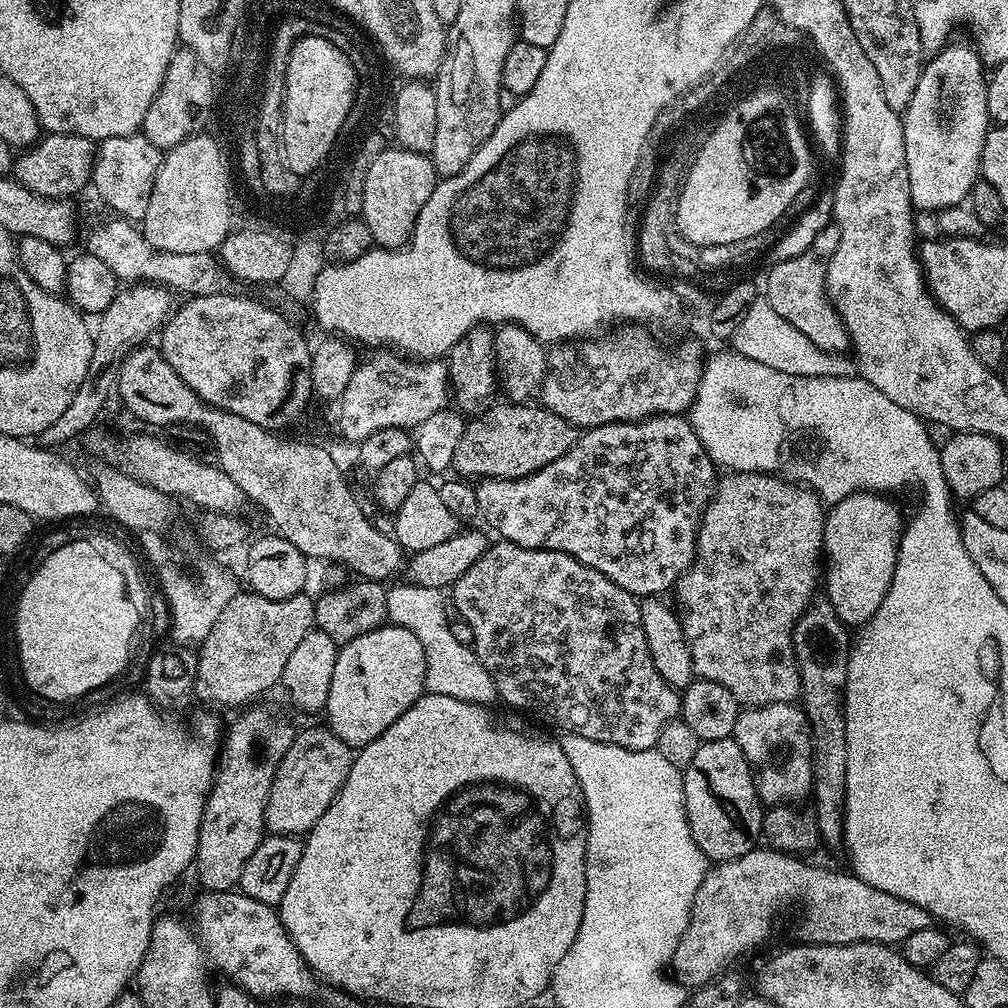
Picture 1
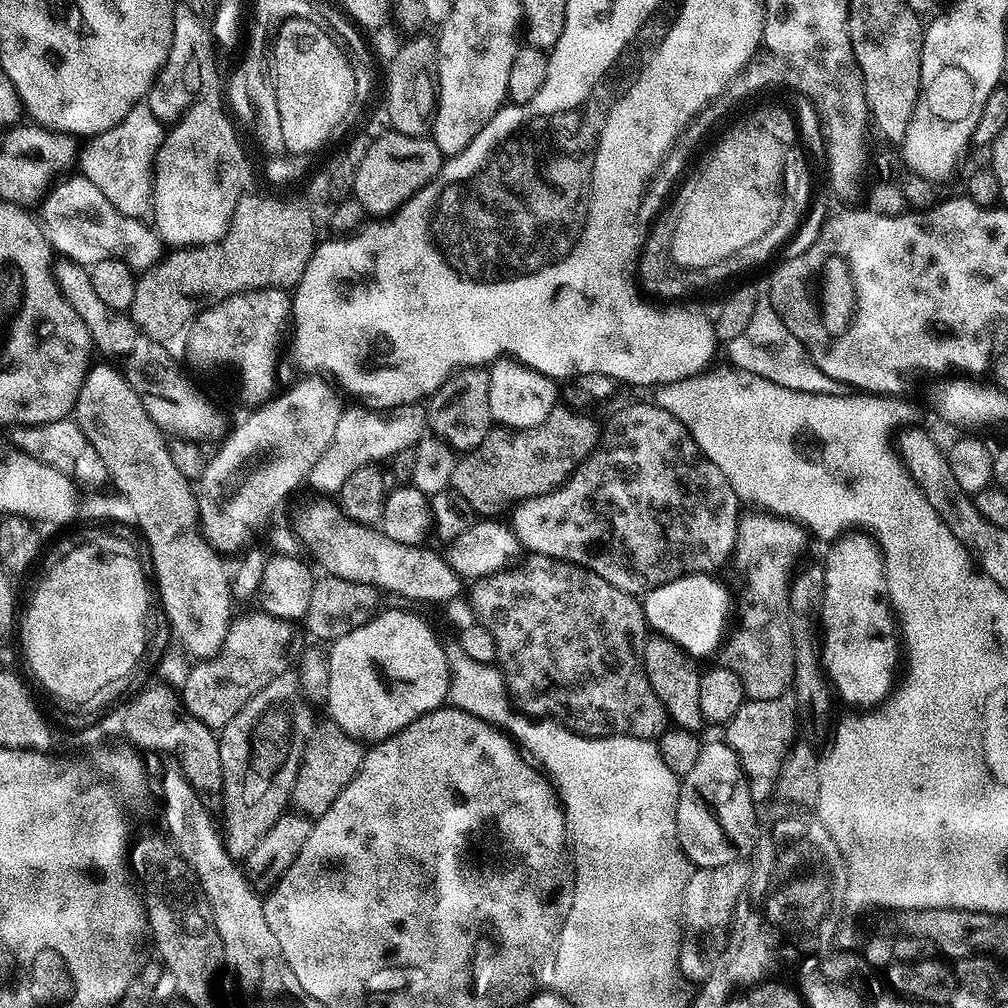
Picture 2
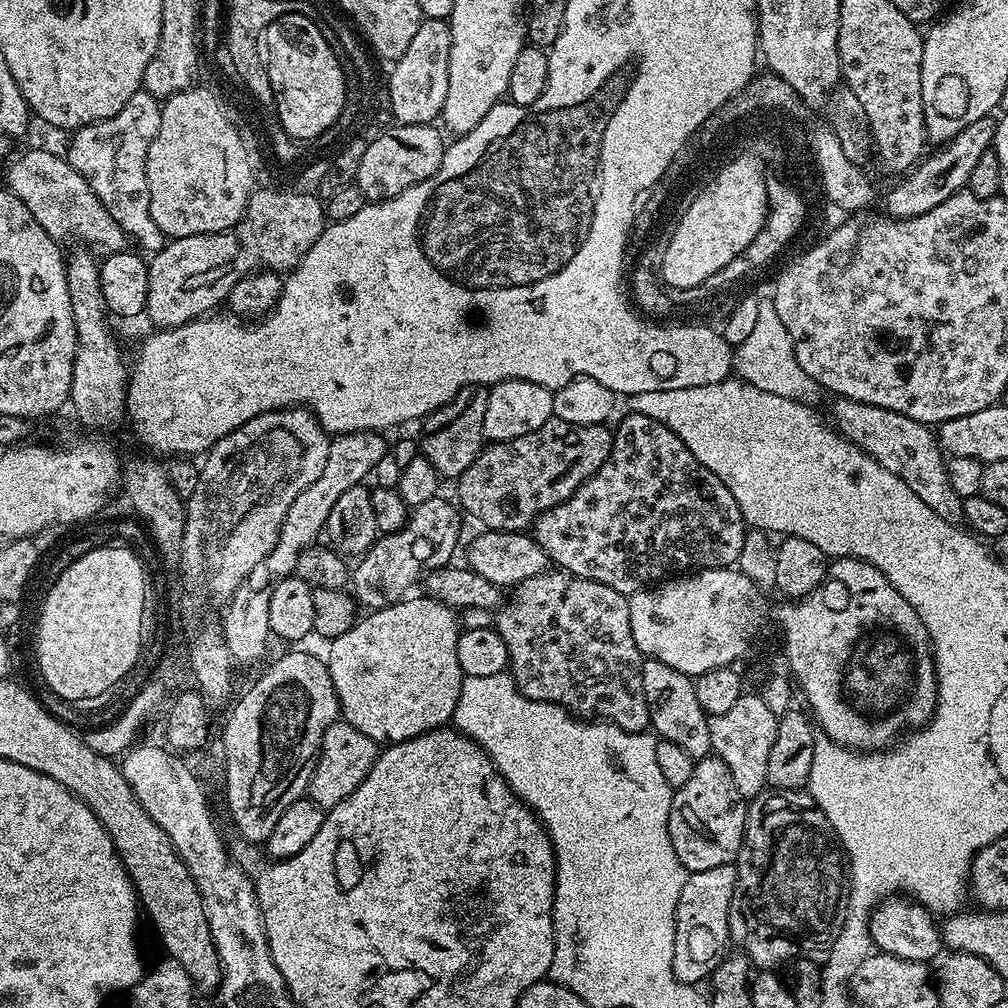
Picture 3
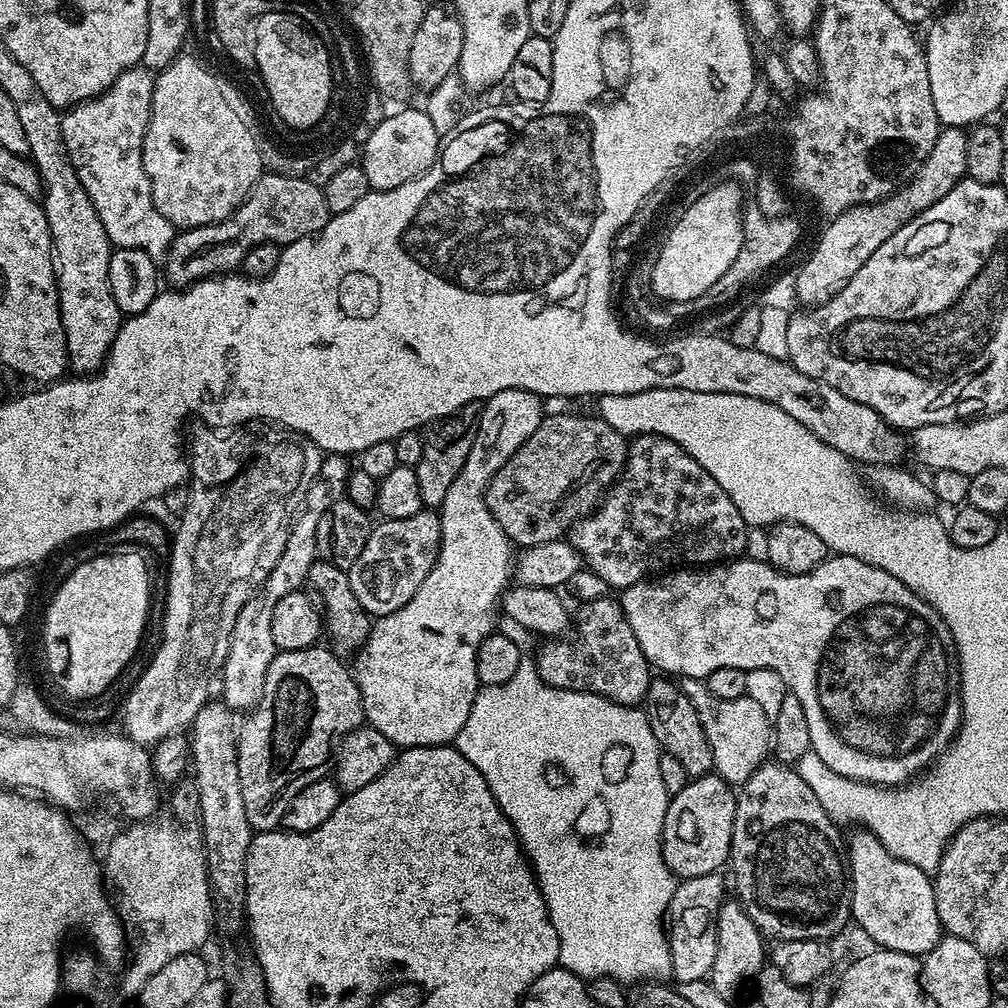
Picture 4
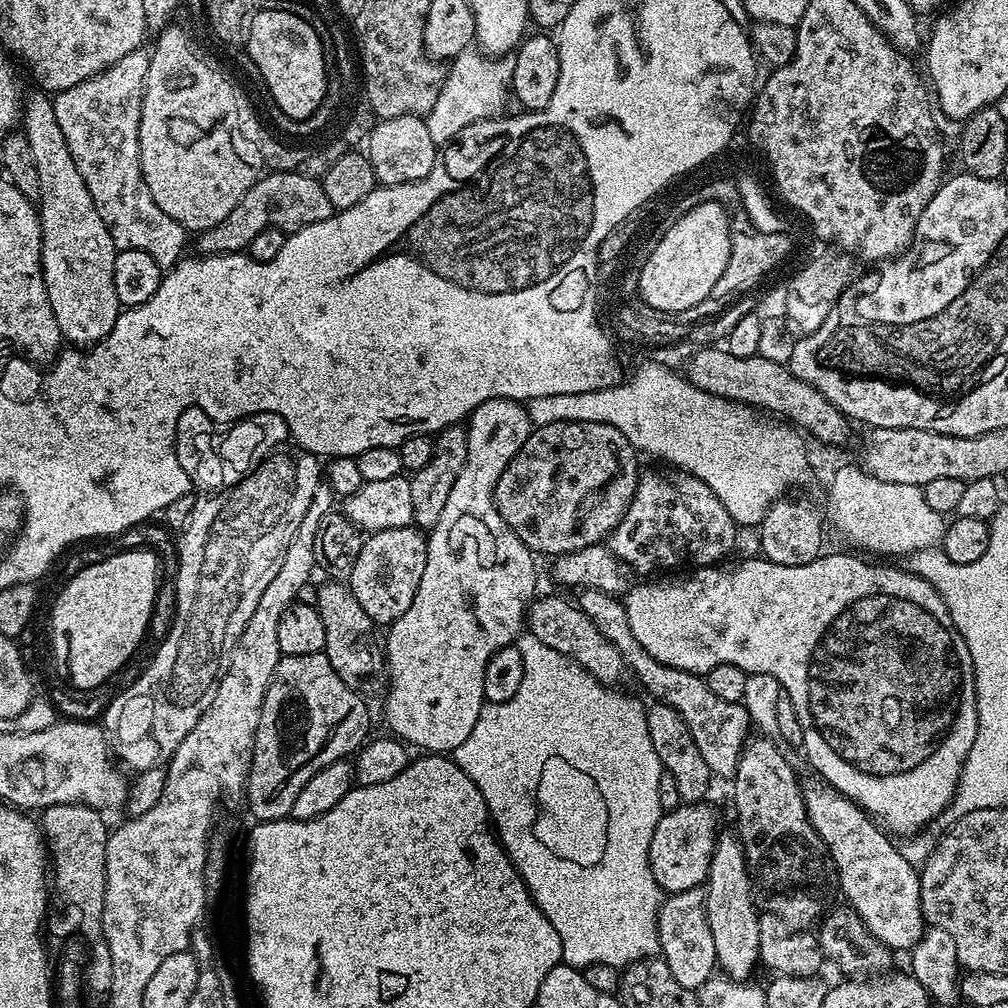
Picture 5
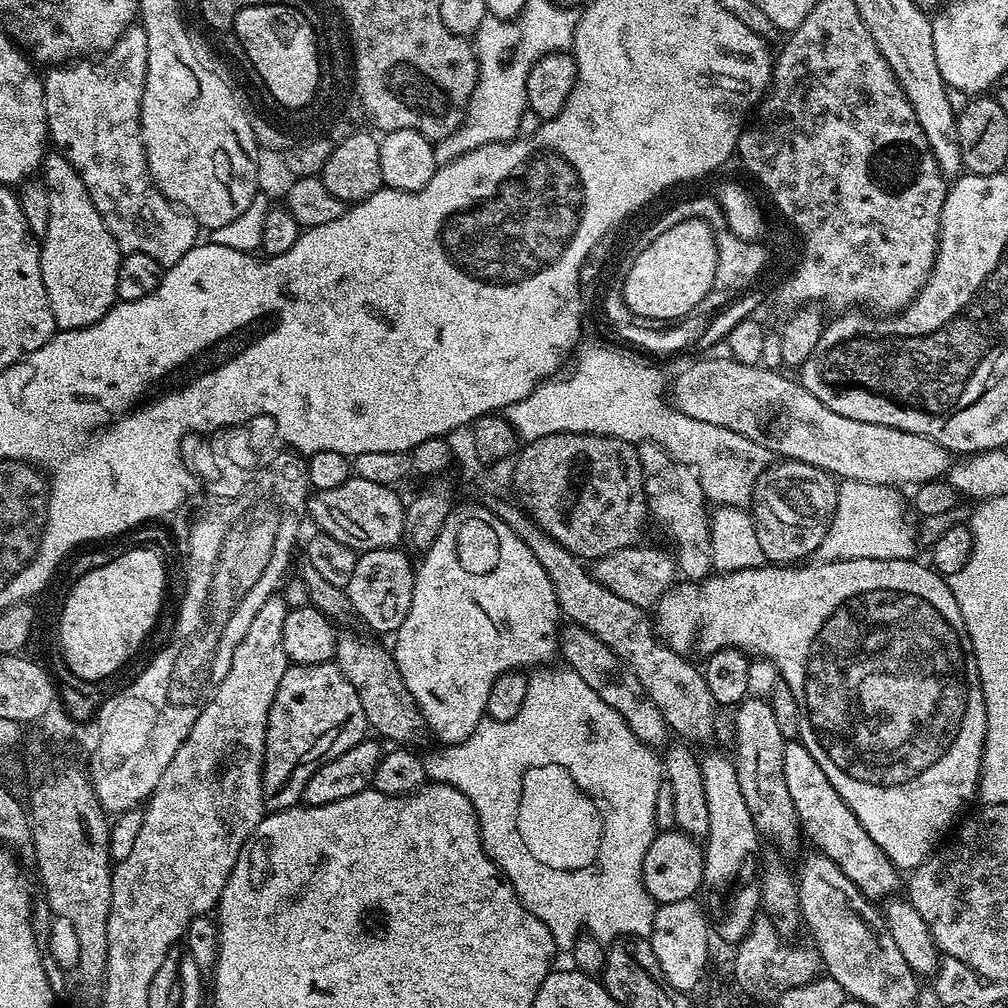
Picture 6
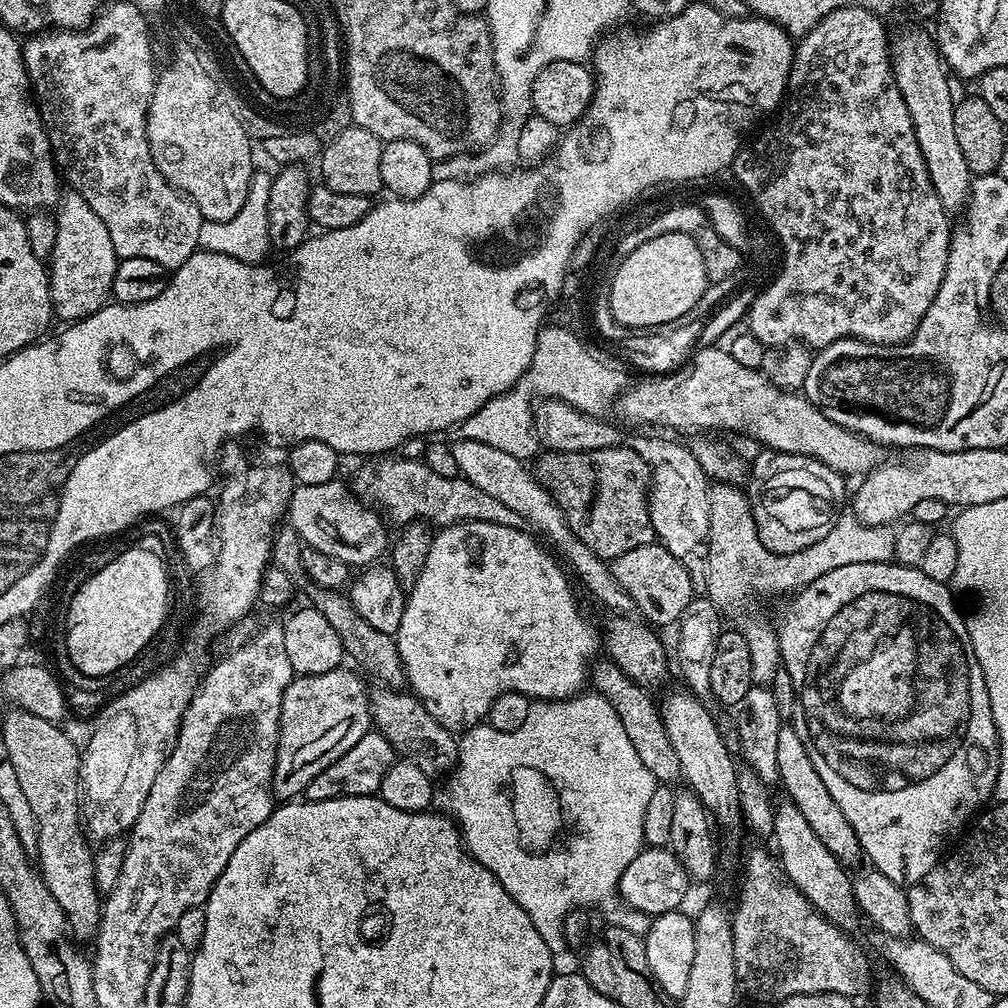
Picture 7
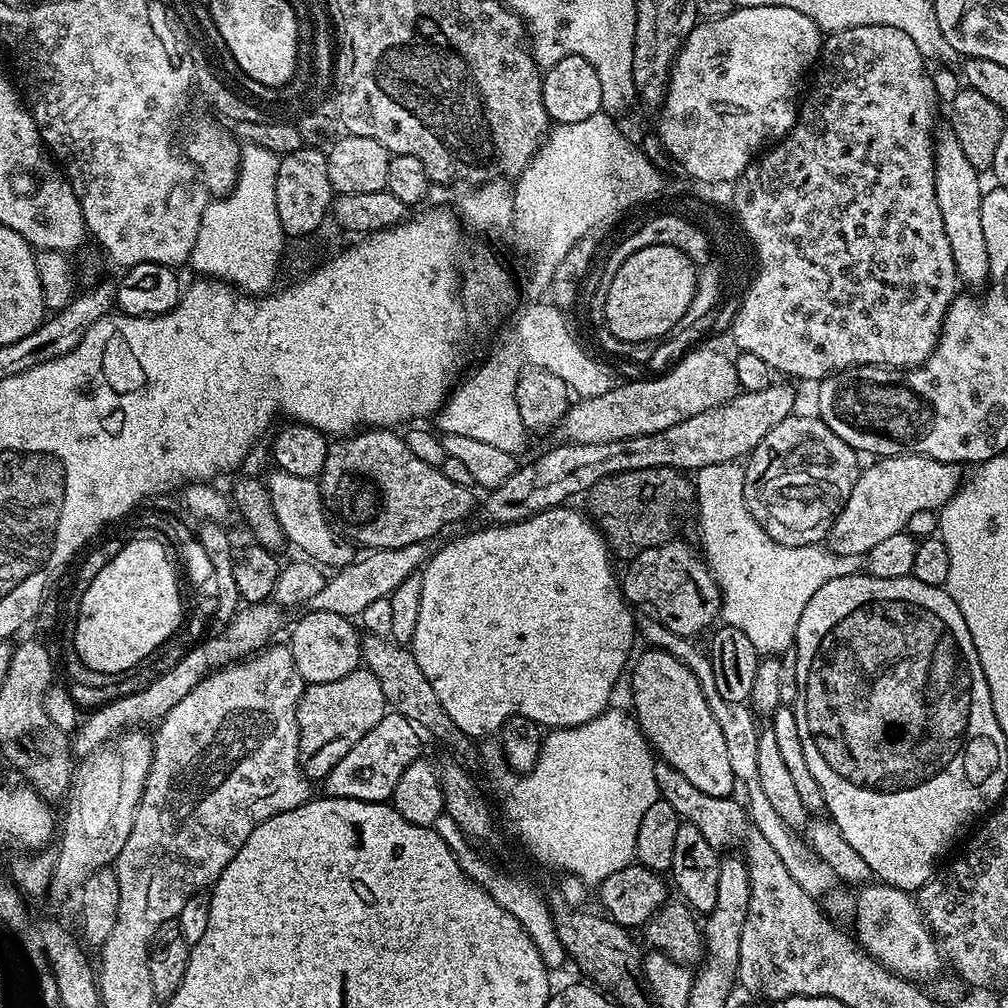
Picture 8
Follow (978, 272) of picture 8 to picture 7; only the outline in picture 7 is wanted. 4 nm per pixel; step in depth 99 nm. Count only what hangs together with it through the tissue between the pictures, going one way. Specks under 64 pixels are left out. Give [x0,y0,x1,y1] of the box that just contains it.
[890,32,974,214]

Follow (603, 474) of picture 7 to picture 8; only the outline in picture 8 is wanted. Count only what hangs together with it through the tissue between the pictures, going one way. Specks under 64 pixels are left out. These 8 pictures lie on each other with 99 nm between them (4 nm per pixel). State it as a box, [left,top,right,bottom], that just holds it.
[586,468,694,558]

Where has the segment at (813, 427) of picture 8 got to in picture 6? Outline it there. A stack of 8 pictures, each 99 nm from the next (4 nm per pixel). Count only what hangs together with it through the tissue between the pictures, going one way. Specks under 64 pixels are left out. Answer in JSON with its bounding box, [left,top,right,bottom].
[750,459,837,566]

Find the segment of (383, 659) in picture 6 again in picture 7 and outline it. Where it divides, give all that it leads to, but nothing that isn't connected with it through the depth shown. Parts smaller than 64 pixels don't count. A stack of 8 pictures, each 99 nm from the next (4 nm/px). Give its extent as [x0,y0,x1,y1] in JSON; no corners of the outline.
[370,686,460,778]

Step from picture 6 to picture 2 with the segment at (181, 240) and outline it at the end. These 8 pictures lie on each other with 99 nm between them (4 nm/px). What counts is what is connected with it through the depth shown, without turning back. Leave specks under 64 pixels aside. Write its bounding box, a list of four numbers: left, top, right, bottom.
[79,103,165,221]

